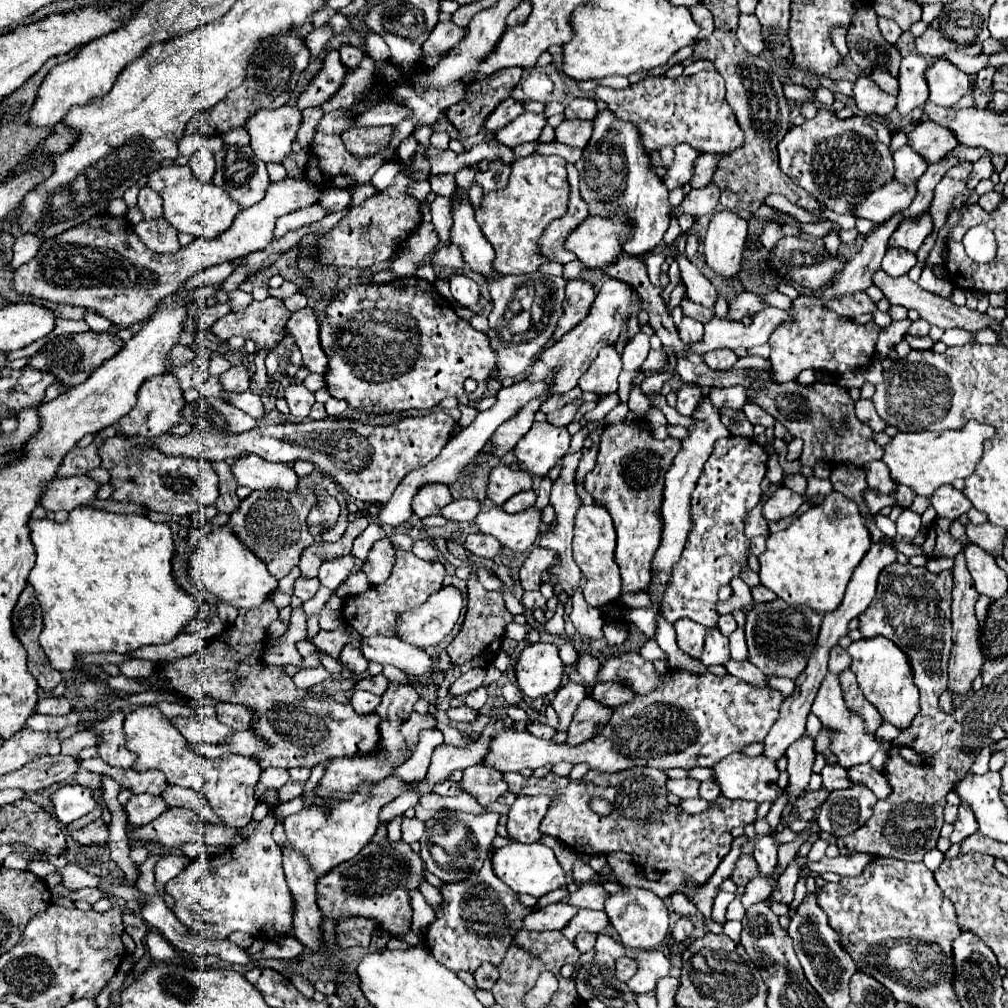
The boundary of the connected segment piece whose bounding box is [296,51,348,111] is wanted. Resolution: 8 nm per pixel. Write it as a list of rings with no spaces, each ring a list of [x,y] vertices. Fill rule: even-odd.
[[[330,51],[330,55],[324,59],[322,71],[314,77],[314,81],[308,85],[308,89],[298,97],[298,109],[304,111],[308,107],[320,107],[328,99],[332,99],[338,89],[344,85],[348,67],[340,61],[338,51]]]

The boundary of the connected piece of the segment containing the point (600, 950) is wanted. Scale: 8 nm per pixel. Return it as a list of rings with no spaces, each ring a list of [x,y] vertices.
[[[600,933],[596,941],[596,957],[590,963],[584,963],[576,975],[578,993],[584,1001],[600,999],[608,1007],[624,1007],[626,1003],[636,1001],[636,993],[628,989],[626,983],[616,977],[616,961],[626,955],[622,943]]]

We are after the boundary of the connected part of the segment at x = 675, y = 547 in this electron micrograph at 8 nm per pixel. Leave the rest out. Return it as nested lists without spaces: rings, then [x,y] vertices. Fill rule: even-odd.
[[[704,395],[704,409],[700,409],[700,413],[692,415],[696,419],[696,425],[690,429],[690,437],[682,439],[682,453],[680,457],[676,457],[676,461],[672,463],[668,477],[666,477],[666,487],[664,487],[664,503],[662,503],[662,519],[664,519],[664,529],[662,529],[662,541],[660,547],[656,551],[656,555],[652,557],[652,579],[648,583],[648,595],[650,595],[650,607],[646,609],[626,609],[628,613],[628,623],[634,623],[648,639],[654,639],[656,633],[656,619],[660,613],[660,603],[664,597],[664,591],[668,587],[668,581],[672,577],[672,565],[676,565],[676,561],[680,561],[682,549],[688,541],[688,533],[692,529],[692,515],[690,515],[690,501],[692,501],[692,491],[696,489],[696,481],[702,473],[704,463],[708,461],[708,457],[712,455],[714,443],[722,437],[728,437],[730,431],[720,423],[720,417],[716,413],[716,409],[712,409],[712,403],[708,401],[708,397]]]

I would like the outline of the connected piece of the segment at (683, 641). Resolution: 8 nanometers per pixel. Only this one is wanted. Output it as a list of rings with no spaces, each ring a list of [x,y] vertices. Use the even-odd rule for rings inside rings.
[[[676,621],[674,629],[676,629],[676,635],[678,635],[678,647],[684,653],[698,659],[702,655],[704,639],[710,633],[710,629],[700,625],[700,623],[694,623],[694,621]]]

